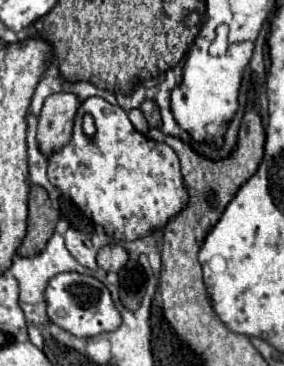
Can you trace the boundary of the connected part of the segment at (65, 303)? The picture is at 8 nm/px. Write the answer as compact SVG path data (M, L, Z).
M78 272L58 274L46 286L44 296L46 296L46 314L50 316L50 322L64 328L72 336L92 338L98 334L114 332L120 326L120 314L110 298L108 288L88 274Z

